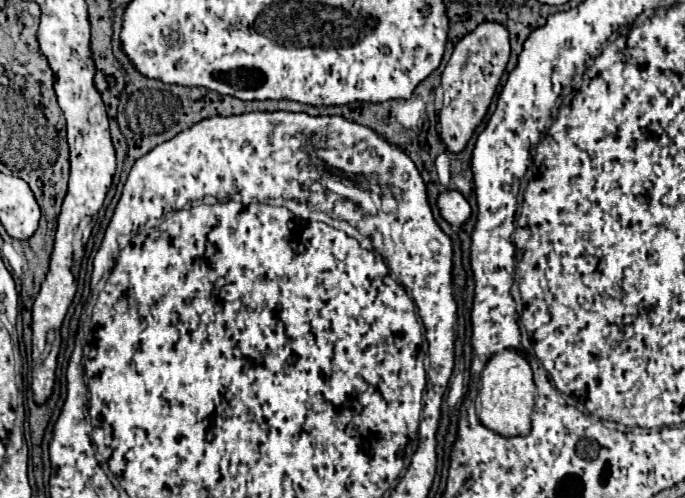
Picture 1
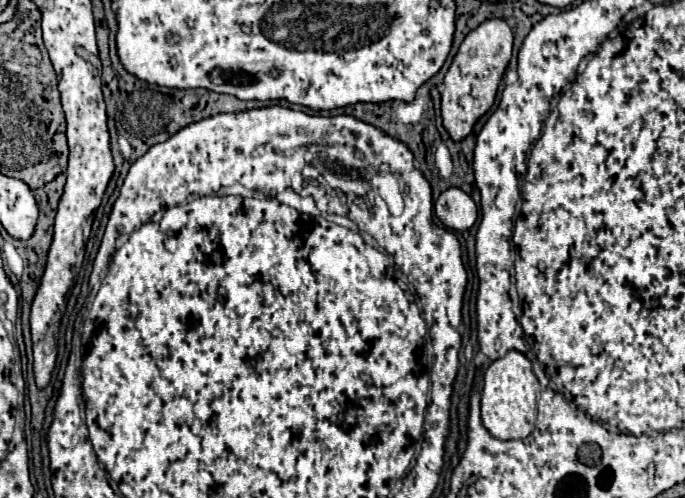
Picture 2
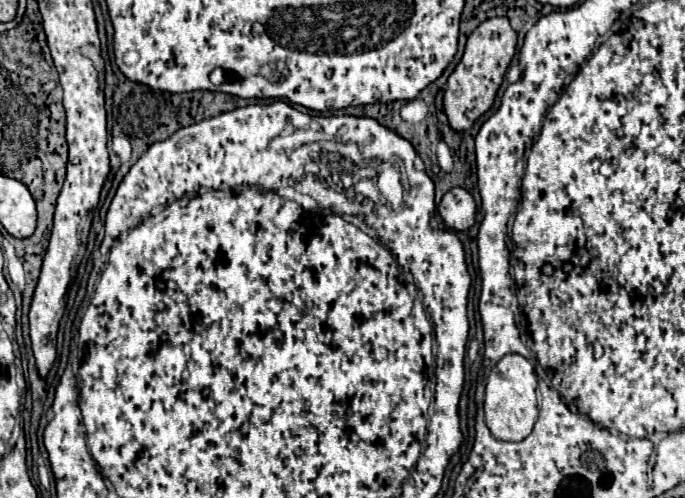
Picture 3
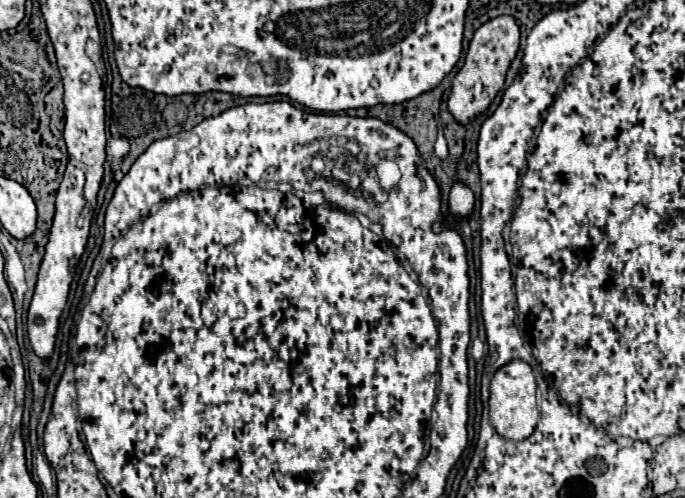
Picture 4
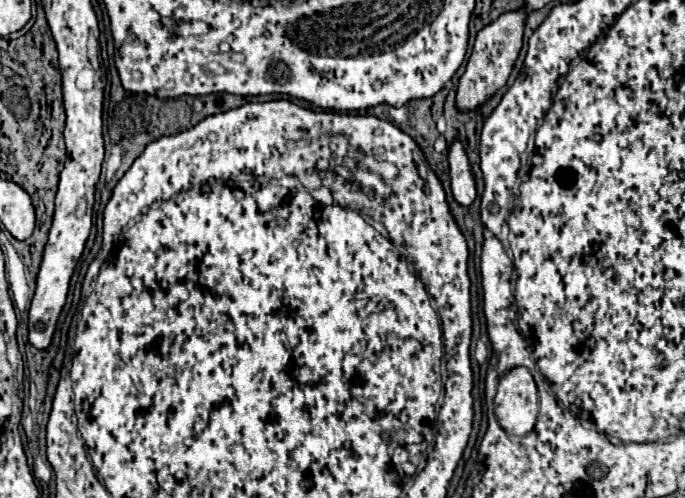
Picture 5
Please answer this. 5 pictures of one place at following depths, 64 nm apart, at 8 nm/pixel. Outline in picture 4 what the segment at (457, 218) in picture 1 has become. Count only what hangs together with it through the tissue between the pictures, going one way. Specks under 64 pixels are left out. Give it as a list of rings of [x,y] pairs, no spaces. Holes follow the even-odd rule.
[[[456,182],[450,190],[450,210],[458,216],[458,218],[468,218],[472,206],[474,206],[474,192],[464,184],[464,182]]]

